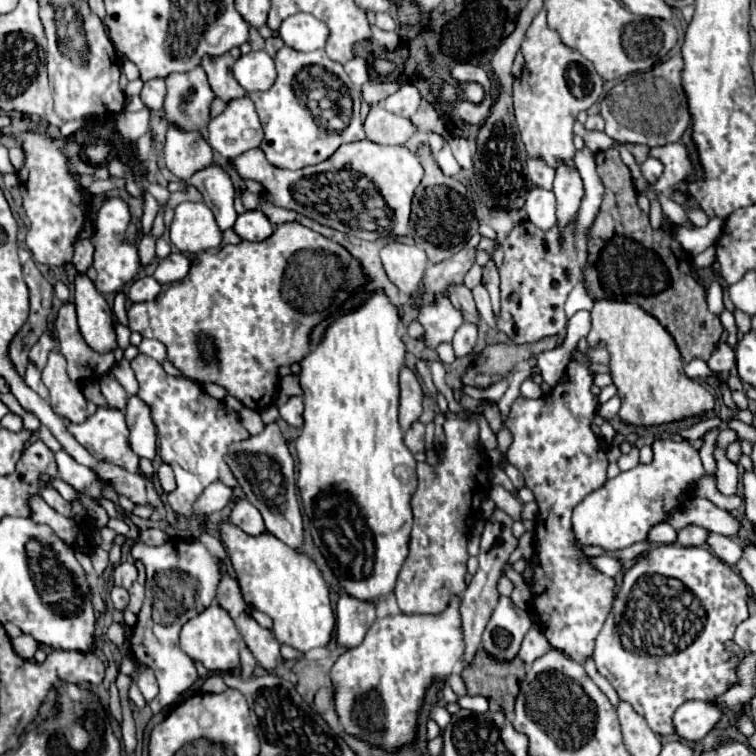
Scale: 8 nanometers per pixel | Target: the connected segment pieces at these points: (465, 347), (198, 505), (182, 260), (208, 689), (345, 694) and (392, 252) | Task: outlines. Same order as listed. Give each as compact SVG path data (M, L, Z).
M463 323L455 337L453 337L453 349L455 349L455 355L457 357L465 357L473 351L475 347L475 341L477 341L477 325L475 323Z
M215 481L215 483L211 483L211 485L203 491L203 495L199 495L199 499L195 501L195 511L193 511L193 515L195 515L197 519L203 519L203 517L209 515L209 513L221 511L227 503L231 503L231 499L233 499L231 489L229 489L225 483Z
M171 253L169 257L165 257L159 263L159 267L155 269L153 277L161 285L167 285L167 283L183 279L187 275L187 271L189 271L189 259L183 253Z
M211 675L209 679L205 679L205 683L201 685L201 691L205 693L221 693L225 691L227 685L223 683L223 677L221 675Z
M459 597L451 599L451 605L439 615L387 615L371 625L359 647L347 649L331 667L335 713L345 733L365 741L371 747L385 749L389 753L399 751L403 745L411 745L417 739L417 717L425 701L425 693L433 683L445 683L455 665L463 657L465 643L461 633Z
M389 243L381 249L381 261L389 279L401 293L415 293L427 269L427 255L417 245Z

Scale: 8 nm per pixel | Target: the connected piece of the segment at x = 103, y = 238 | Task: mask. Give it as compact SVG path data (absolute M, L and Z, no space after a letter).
M111 199L111 203L103 203L103 207L99 209L97 231L91 237L91 243L95 247L95 255L93 255L93 267L97 269L95 285L97 285L97 289L101 293L117 293L117 291L121 291L143 269L141 261L139 261L137 245L125 241L125 231L127 231L129 221L131 221L129 205L125 201L121 201L121 199Z

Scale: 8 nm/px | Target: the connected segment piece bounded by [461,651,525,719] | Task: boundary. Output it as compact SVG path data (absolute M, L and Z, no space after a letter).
M479 651L461 675L469 695L483 695L485 699L499 703L509 719L513 719L513 705L525 677L525 665L519 657L515 661L495 661L485 651Z

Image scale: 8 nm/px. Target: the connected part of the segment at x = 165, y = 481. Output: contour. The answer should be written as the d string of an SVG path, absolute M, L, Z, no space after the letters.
M163 463L163 465L159 467L157 475L159 475L159 481L161 481L163 491L165 491L165 489L175 489L175 487L177 487L177 483L175 483L175 475L173 475L173 469L171 469L167 463Z

